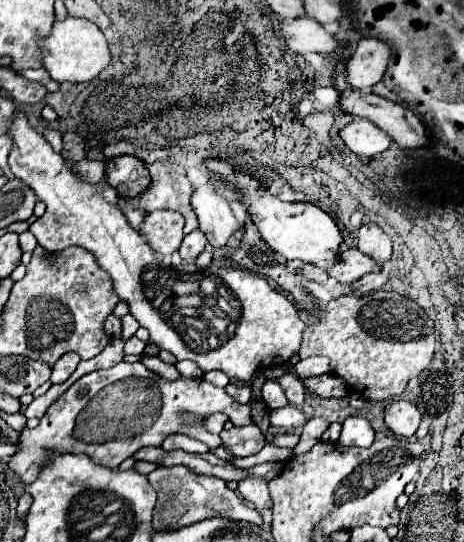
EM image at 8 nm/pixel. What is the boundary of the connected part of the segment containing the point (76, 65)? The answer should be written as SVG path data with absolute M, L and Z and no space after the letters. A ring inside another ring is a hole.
M67 16L63 22L53 24L51 36L41 42L41 52L43 52L43 68L59 84L89 82L97 78L97 74L101 74L101 70L105 70L113 62L113 54L109 50L103 32L93 22L71 16Z

